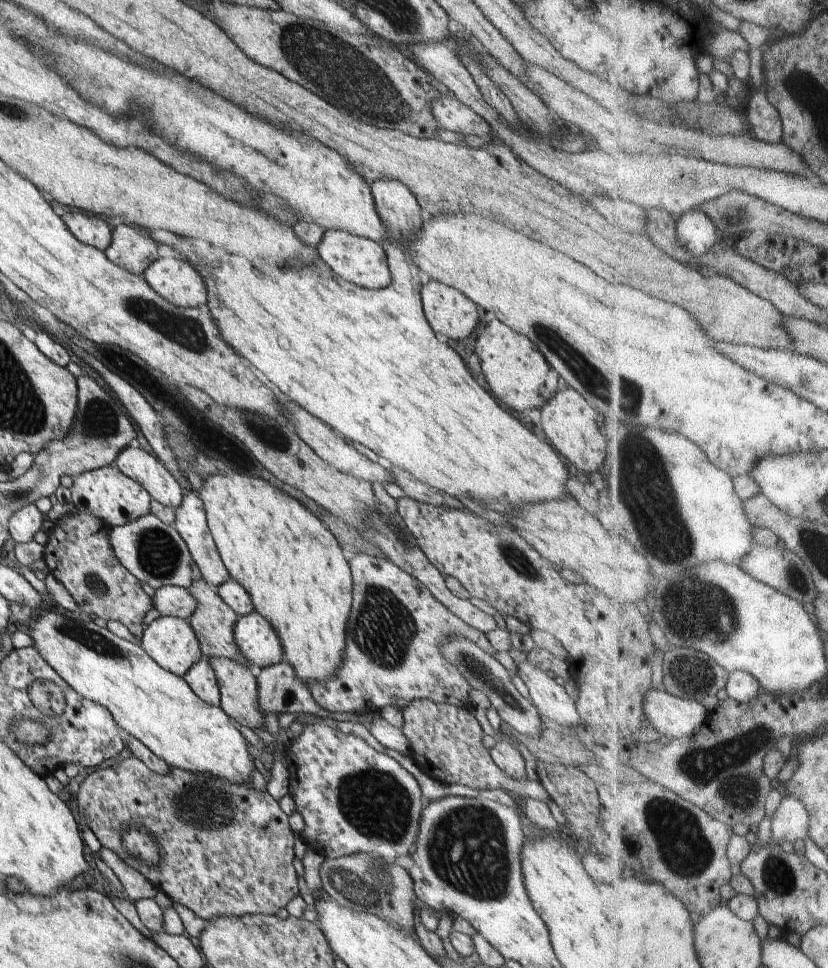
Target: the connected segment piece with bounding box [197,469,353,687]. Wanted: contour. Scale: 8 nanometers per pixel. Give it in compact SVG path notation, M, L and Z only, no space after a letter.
M226 469L203 480L198 496L203 500L209 530L222 562L250 595L253 607L271 625L283 650L283 662L291 665L297 679L306 685L329 681L343 664L346 625L353 603L353 578L338 541L309 509L268 481Z

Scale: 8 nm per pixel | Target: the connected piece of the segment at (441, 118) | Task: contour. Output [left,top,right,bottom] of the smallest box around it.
[431,95,491,135]

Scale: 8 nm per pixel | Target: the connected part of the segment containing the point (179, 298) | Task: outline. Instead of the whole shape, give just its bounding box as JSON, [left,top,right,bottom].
[143,256,207,307]

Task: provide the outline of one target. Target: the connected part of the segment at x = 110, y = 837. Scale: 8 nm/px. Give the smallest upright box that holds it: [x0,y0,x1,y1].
[75,756,300,919]

